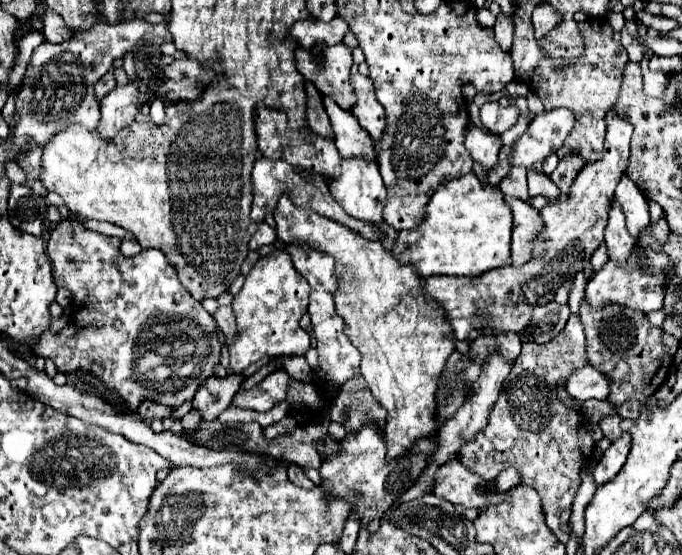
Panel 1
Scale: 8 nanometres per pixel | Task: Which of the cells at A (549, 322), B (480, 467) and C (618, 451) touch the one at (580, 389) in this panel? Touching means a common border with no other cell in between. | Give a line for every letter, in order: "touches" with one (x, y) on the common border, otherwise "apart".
A: apart
B: touches (575, 370)
C: apart

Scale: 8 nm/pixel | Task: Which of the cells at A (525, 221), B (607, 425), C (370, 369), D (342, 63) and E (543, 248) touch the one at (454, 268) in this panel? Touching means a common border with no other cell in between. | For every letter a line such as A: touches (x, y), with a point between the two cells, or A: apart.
A: touches (512, 228)
B: apart
C: touches (408, 263)
D: apart
E: touches (468, 276)

